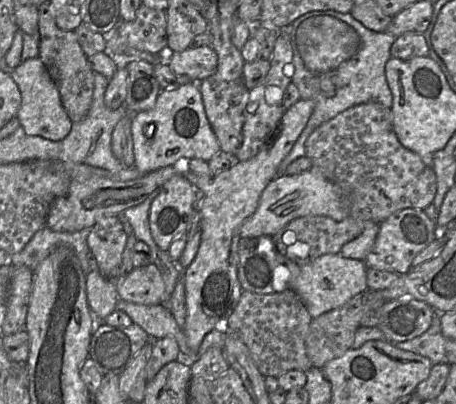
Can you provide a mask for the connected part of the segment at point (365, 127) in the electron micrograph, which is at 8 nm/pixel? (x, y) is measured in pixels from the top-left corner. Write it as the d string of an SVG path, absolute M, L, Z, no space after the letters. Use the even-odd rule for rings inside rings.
M369 102L369 103L364 103L364 104L359 104L359 105L356 105L356 106L353 106L353 107L350 107L348 109L346 109L345 111L341 112L340 114L338 114L337 116L335 116L334 118L330 119L328 122L326 123L323 123L322 125L320 125L318 128L316 128L313 133L308 137L308 139L306 140L306 143L305 143L305 156L311 161L312 163L312 166L315 166L317 167L320 172L323 174L323 176L334 182L334 183L337 183L339 184L342 188L347 188L348 191L350 191L350 212L349 212L349 215L342 221L336 221L330 217L327 217L327 216L319 216L319 215L310 215L310 216L304 216L304 217L299 217L297 219L294 219L292 221L290 221L284 228L282 228L281 230L279 230L278 232L281 232L283 229L284 229L284 235L282 237L282 243L285 243L286 245L294 245L296 246L296 243L306 243L309 245L310 247L310 250L309 250L309 254L307 257L303 257L303 258L298 258L295 256L294 254L294 247L292 247L291 249L287 248L287 251L286 251L286 257L288 257L290 260L294 261L298 266L302 267L312 261L314 261L316 258L322 256L322 255L326 255L326 254L340 254L340 251L342 249L342 247L352 241L353 239L357 238L364 230L364 228L366 227L366 223L371 221L371 222L375 222L377 224L381 224L383 221L385 221L390 215L392 215L393 213L397 212L397 211L400 211L402 209L407 209L407 208L413 208L413 209L421 209L421 210L424 210L427 206L429 206L430 204L433 203L433 200L435 198L435 195L436 195L436 191L437 191L437 183L436 183L436 174L433 170L433 168L430 168L428 166L426 166L423 161L421 160L421 158L414 152L406 149L404 146L401 145L401 143L398 141L395 133L394 133L394 130L393 130L393 125L392 125L392 116L391 116L391 110L390 108L386 108L384 107L383 105L379 104L379 103L374 103L374 102Z

